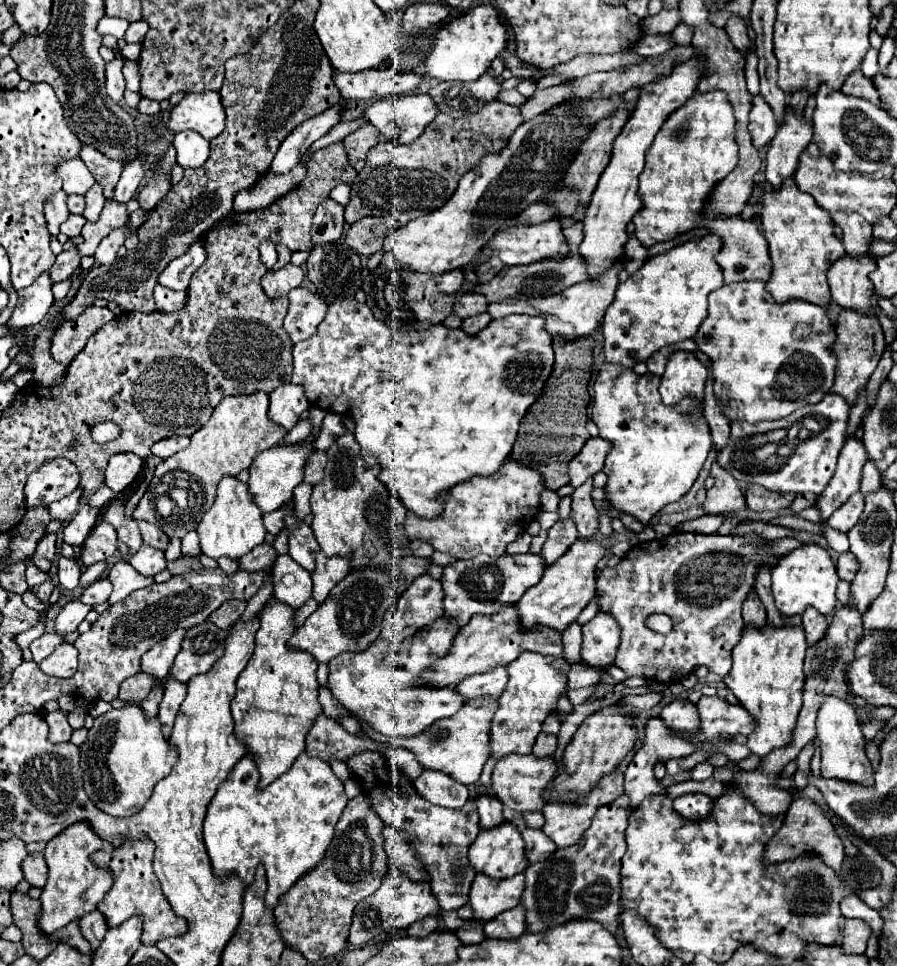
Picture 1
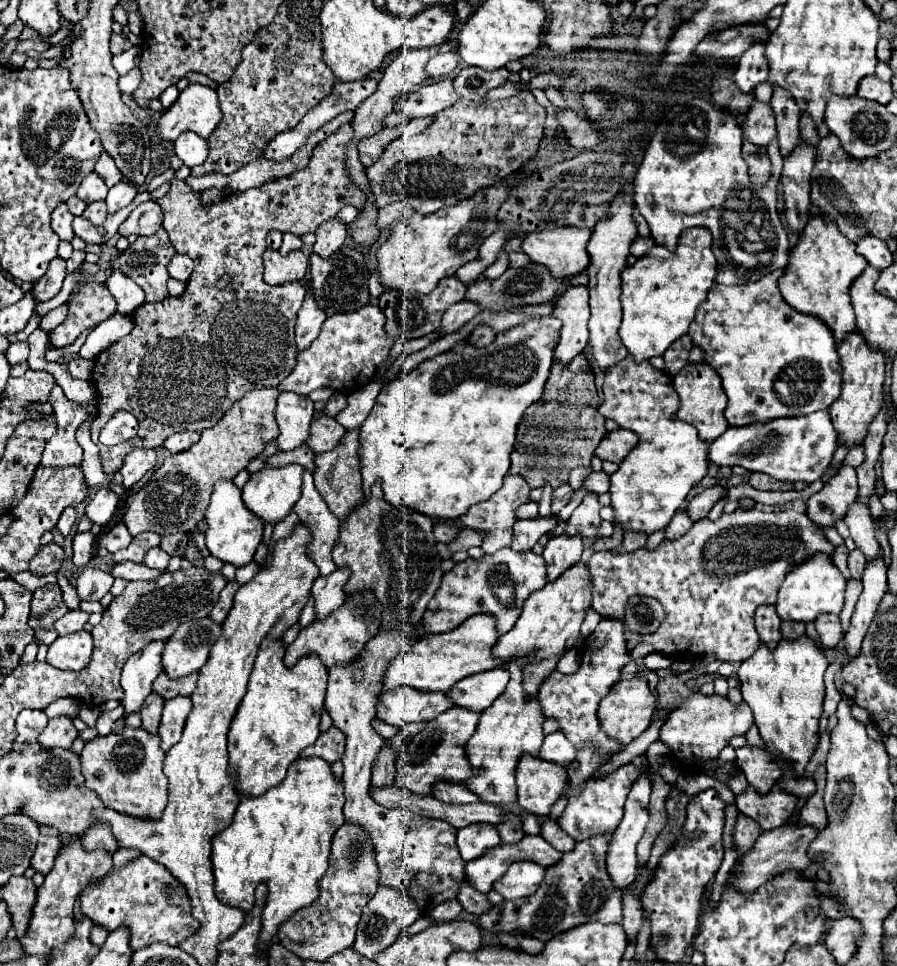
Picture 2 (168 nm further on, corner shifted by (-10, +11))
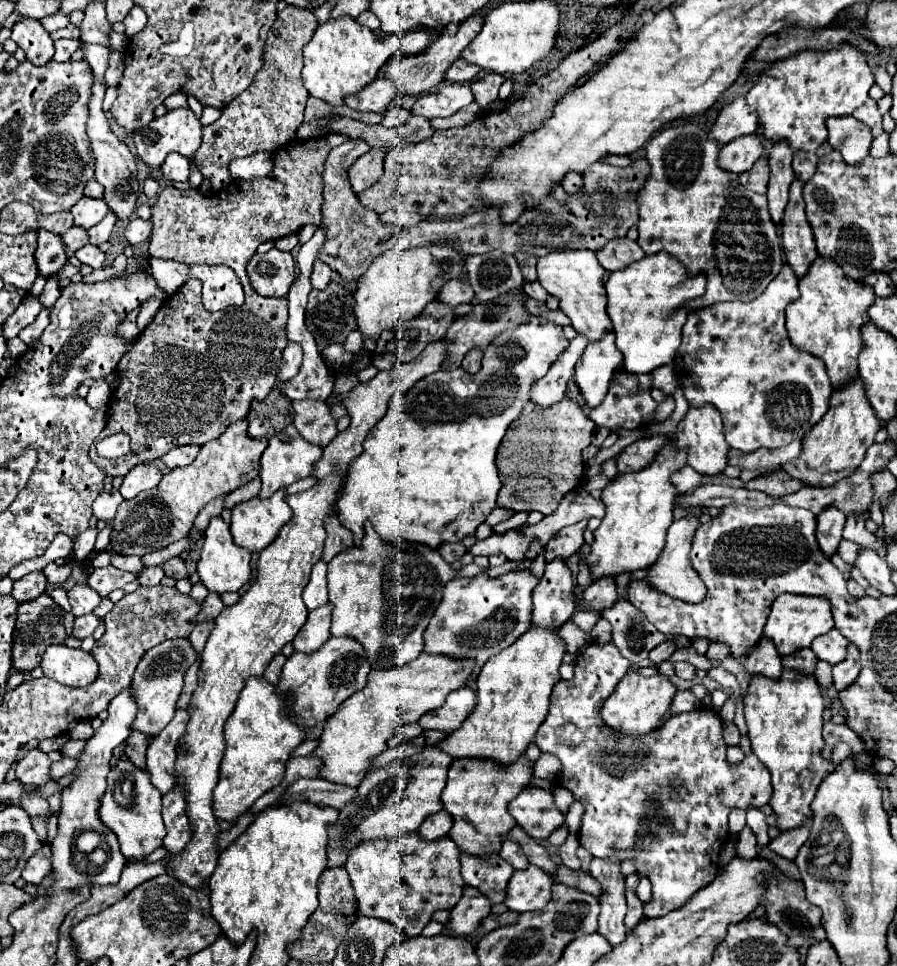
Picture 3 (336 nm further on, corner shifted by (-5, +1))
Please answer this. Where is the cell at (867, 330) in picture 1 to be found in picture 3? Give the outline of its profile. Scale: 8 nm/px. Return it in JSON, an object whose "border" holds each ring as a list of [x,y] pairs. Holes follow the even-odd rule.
{"border":[[[852,377],[850,383],[834,389],[828,415],[824,415],[824,419],[820,419],[820,423],[816,423],[816,427],[812,427],[808,435],[804,435],[804,455],[800,457],[800,463],[788,463],[784,471],[794,479],[804,481],[806,485],[828,487],[852,475],[852,471],[860,467],[866,449],[874,443],[874,435],[878,429],[880,421],[866,397],[864,381],[860,377]]]}

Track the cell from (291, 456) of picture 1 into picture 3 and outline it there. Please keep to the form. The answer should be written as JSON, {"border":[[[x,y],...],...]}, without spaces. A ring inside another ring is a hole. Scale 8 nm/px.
{"border":[[[280,489],[268,499],[252,497],[244,503],[238,503],[232,509],[230,527],[232,527],[234,539],[236,539],[236,543],[240,543],[240,547],[248,547],[248,551],[262,551],[268,543],[272,543],[272,539],[276,539],[278,531],[284,527],[284,523],[288,523],[290,517],[292,517],[292,509],[286,503],[286,489]]]}

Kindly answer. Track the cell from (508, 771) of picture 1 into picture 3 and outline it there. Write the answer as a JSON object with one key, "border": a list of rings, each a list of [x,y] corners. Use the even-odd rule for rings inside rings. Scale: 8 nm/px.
{"border":[[[526,787],[508,805],[516,823],[534,839],[544,841],[548,835],[564,823],[564,815],[554,805],[554,797],[548,789]]]}

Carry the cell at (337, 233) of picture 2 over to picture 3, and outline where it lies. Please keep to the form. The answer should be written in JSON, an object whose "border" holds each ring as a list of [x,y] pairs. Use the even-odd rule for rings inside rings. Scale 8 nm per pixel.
{"border":[[[316,257],[314,271],[312,271],[312,287],[324,289],[328,285],[328,281],[330,281],[330,275],[332,275],[332,269],[320,257]]]}

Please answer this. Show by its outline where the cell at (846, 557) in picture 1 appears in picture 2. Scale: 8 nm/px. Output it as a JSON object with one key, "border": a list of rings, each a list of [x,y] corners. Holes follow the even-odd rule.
{"border":[[[859,549],[851,551],[851,555],[849,555],[849,571],[851,571],[851,577],[853,579],[861,579],[863,569],[865,569],[865,555]]]}

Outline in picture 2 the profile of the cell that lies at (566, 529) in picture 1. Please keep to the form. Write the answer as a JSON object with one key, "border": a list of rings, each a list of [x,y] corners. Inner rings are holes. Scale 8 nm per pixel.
{"border":[[[559,535],[555,539],[549,539],[545,545],[543,557],[547,561],[547,583],[555,581],[561,573],[565,573],[569,567],[573,567],[583,551],[581,537],[565,537]]]}

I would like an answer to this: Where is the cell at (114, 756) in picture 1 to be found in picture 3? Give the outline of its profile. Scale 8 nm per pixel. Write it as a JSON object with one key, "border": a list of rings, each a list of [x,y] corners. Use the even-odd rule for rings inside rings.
{"border":[[[122,757],[108,773],[108,789],[100,797],[98,817],[108,829],[116,833],[124,857],[142,859],[150,855],[162,845],[162,839],[166,835],[162,823],[162,793],[150,783],[148,769],[136,767],[126,757]]]}

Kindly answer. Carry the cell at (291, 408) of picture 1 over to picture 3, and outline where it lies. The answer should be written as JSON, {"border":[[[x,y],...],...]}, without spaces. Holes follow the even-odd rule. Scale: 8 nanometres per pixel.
{"border":[[[290,423],[284,431],[270,437],[268,449],[264,451],[264,455],[260,459],[260,479],[262,479],[260,497],[270,497],[274,491],[288,487],[290,483],[294,483],[298,479],[308,477],[312,473],[314,463],[320,459],[320,455],[322,455],[322,447],[316,447],[316,445],[304,441],[300,437],[300,433],[296,431],[296,427]]]}

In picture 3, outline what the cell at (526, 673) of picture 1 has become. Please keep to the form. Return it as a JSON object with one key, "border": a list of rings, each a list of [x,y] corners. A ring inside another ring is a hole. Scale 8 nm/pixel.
{"border":[[[520,755],[520,759],[508,767],[496,761],[492,763],[492,759],[454,759],[442,791],[444,809],[454,817],[454,827],[448,835],[466,853],[498,853],[502,835],[516,825],[508,813],[508,803],[530,783],[530,779],[532,769],[524,755]]]}

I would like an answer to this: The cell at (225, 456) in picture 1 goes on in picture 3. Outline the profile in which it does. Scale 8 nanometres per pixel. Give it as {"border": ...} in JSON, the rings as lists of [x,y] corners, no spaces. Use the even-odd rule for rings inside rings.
{"border":[[[238,419],[228,425],[220,439],[202,445],[196,459],[180,469],[172,469],[166,473],[158,487],[136,495],[134,499],[122,501],[116,517],[112,519],[112,541],[108,545],[110,551],[122,555],[146,555],[154,549],[164,549],[174,541],[180,541],[188,535],[198,511],[218,495],[230,493],[250,479],[258,477],[260,457],[268,447],[268,439],[254,439],[248,435],[248,421]]]}

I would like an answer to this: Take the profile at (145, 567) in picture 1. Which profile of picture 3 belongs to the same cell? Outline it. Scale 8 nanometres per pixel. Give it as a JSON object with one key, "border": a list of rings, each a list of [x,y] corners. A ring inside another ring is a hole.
{"border":[[[146,567],[146,569],[140,573],[138,583],[140,583],[140,585],[146,585],[146,587],[152,587],[152,585],[158,585],[162,577],[164,577],[162,567]]]}

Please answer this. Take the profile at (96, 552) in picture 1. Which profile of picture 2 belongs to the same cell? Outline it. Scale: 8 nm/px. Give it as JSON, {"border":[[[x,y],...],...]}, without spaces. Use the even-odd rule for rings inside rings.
{"border":[[[117,523],[113,529],[109,529],[103,537],[99,537],[99,547],[105,547],[109,553],[117,553],[119,549],[125,549],[131,541],[131,533],[125,529],[123,523]]]}

